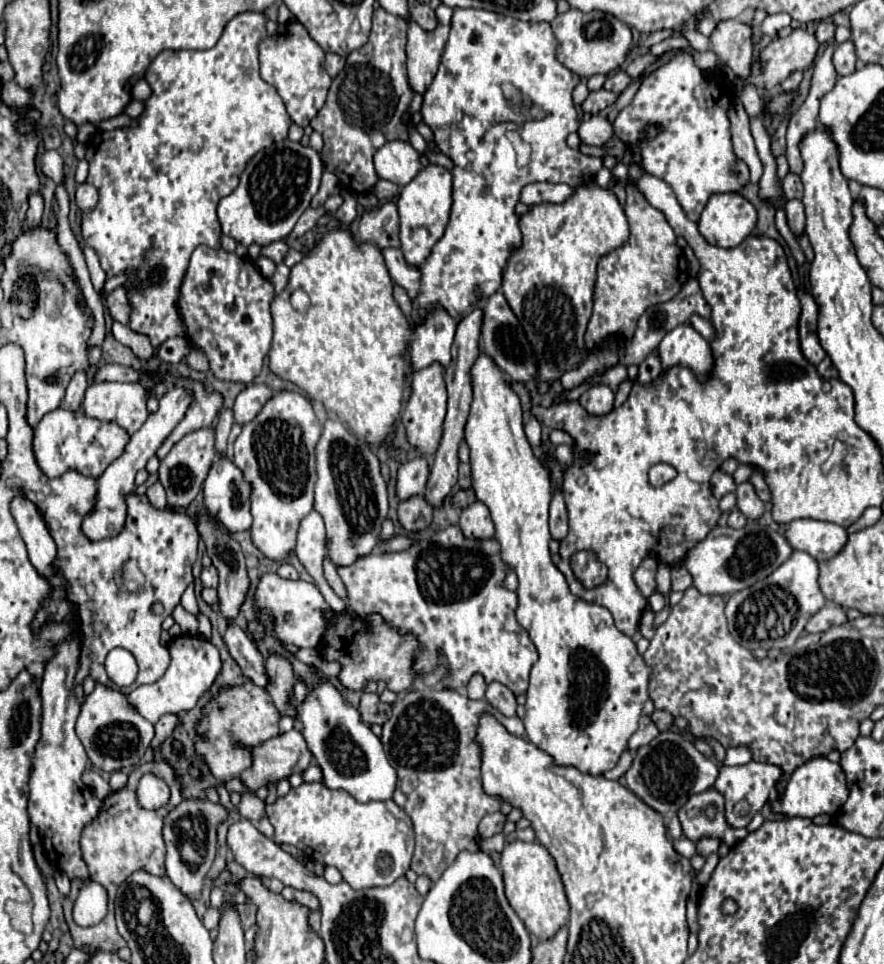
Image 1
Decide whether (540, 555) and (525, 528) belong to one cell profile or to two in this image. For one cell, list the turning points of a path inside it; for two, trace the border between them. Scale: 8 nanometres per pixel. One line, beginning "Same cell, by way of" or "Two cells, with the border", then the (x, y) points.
Same cell, by way of (537, 552)

